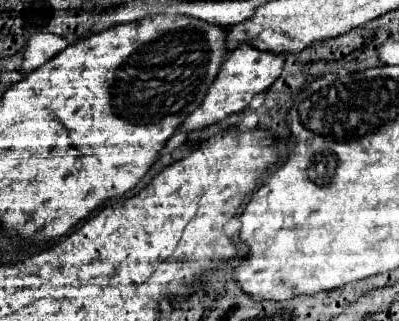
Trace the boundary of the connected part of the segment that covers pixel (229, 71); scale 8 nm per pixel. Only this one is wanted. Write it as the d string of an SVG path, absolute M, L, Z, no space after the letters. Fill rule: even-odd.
M245 42L239 44L235 50L229 52L227 62L221 66L221 72L217 74L217 80L211 84L209 92L205 94L205 100L201 102L201 106L195 108L191 112L191 116L185 118L183 128L187 128L187 130L205 128L209 124L215 124L215 122L223 120L225 116L229 116L233 112L239 112L239 110L247 108L255 94L269 88L279 78L279 74L283 70L283 64L285 64L285 54L255 50L251 44L245 44Z

